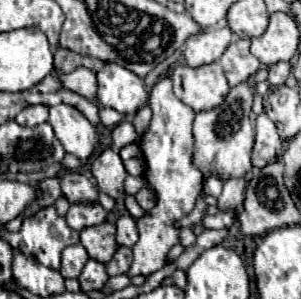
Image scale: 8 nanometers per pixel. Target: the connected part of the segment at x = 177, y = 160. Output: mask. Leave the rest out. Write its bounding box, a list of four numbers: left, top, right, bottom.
[128,77,202,277]

